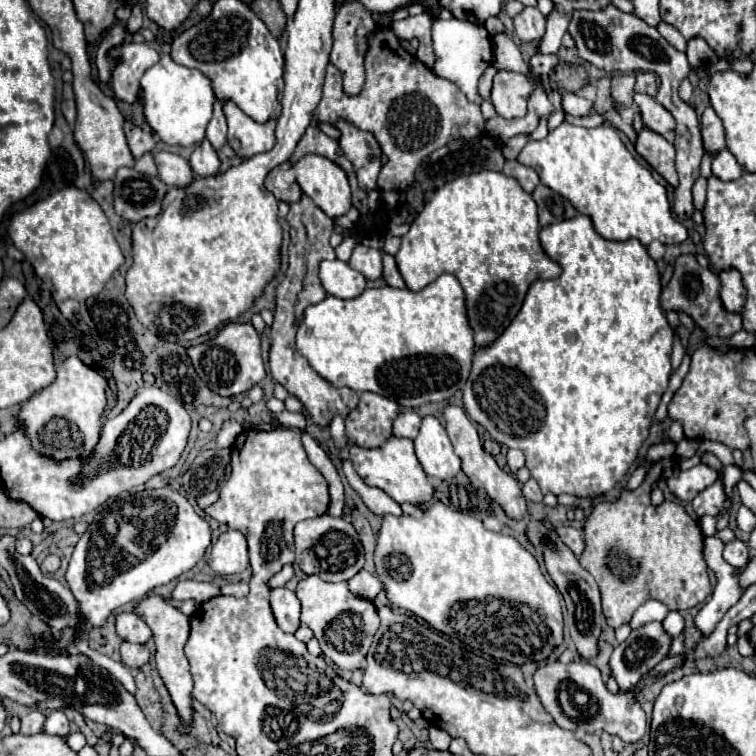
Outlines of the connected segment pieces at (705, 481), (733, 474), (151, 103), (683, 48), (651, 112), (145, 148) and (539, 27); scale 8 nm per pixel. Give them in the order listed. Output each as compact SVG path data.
M701 462L693 468L681 472L677 478L669 478L667 484L679 500L693 500L701 490L711 486L717 478L719 478L719 472Z
M729 465L724 467L723 482L725 485L725 493L732 500L733 489L741 479L741 471L737 470L736 466Z
M161 54L161 60L143 74L141 90L145 118L163 142L177 146L193 146L203 142L205 128L213 116L215 104L211 80L203 76L203 72L199 72L197 68L175 64L175 60L171 60L171 54Z
M661 22L661 24L657 26L657 30L659 30L661 36L663 36L671 46L675 46L679 52L687 52L687 40L685 40L673 26Z
M635 94L635 104L639 106L643 124L647 128L657 130L657 134L661 134L667 142L675 140L675 118L671 116L671 112L667 112L667 108L663 108L647 94Z
M125 122L125 136L127 136L127 144L129 144L129 150L135 160L139 160L145 152L151 152L155 148L153 134L145 132L143 128L139 128L131 122Z
M525 6L523 12L519 12L513 18L513 24L515 24L515 34L523 42L539 42L545 34L545 16L533 6Z

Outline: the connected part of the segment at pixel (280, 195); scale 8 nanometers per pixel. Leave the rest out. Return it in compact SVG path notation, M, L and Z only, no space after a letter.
M285 162L281 164L281 166L277 166L277 168L267 176L267 180L265 180L265 188L267 188L277 200L283 200L283 202L287 202L287 204L299 202L301 196L303 196L301 188L299 188L297 184L287 184L287 182L283 180L283 172L291 170L291 166L293 166L293 164L290 162Z

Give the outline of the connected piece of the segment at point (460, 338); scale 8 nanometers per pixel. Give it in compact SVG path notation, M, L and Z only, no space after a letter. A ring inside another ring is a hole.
M443 274L419 292L383 286L367 288L361 296L351 300L327 294L321 302L305 308L297 328L297 350L321 378L337 388L347 386L355 392L367 390L395 400L399 406L417 408L427 402L447 400L463 388L471 370L475 344L465 314L465 292L453 274Z

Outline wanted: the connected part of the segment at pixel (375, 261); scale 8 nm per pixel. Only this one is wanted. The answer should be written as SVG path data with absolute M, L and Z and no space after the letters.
M357 244L353 254L351 254L349 264L351 264L351 268L359 270L367 280L377 280L383 274L381 250L377 250L377 248Z

